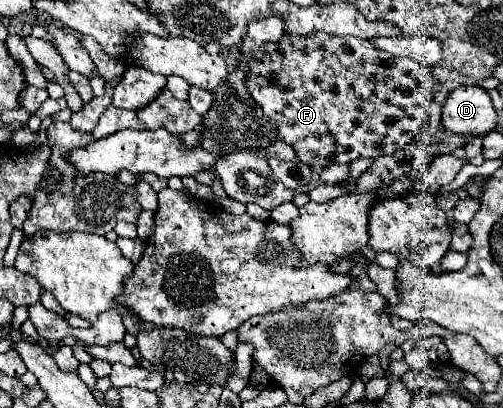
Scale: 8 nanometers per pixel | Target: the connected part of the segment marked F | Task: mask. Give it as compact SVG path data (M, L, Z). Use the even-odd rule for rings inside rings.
M316 32L312 36L288 36L288 34L284 34L278 44L266 44L264 48L252 52L250 76L248 76L248 92L262 106L264 114L270 118L272 126L278 130L278 136L286 144L290 144L296 150L298 158L302 162L306 162L314 172L320 172L328 164L350 164L356 158L378 158L382 154L394 154L396 150L410 144L416 138L416 134L422 130L422 126L428 122L428 104L434 98L434 86L436 86L436 82L432 78L430 68L424 68L418 62L408 60L408 58L398 58L398 56L392 56L388 52L378 52L376 48L372 48L372 42L368 42L368 40L352 38L352 36L332 36L326 32Z

